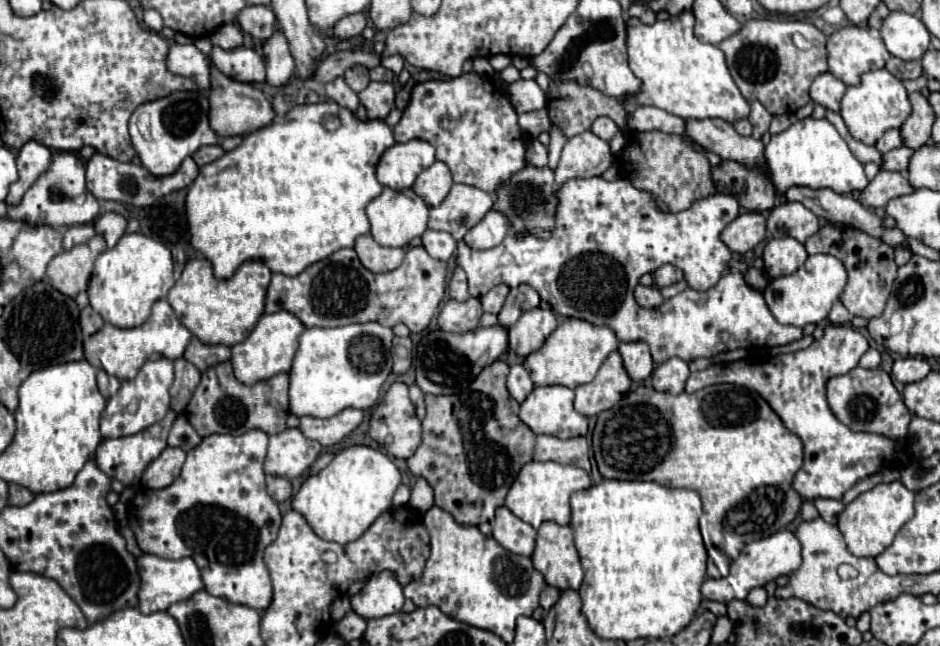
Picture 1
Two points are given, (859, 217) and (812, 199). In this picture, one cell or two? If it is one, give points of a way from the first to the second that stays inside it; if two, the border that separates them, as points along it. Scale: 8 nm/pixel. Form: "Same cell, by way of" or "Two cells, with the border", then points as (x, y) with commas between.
Same cell, by way of (858, 209), (824, 214)

